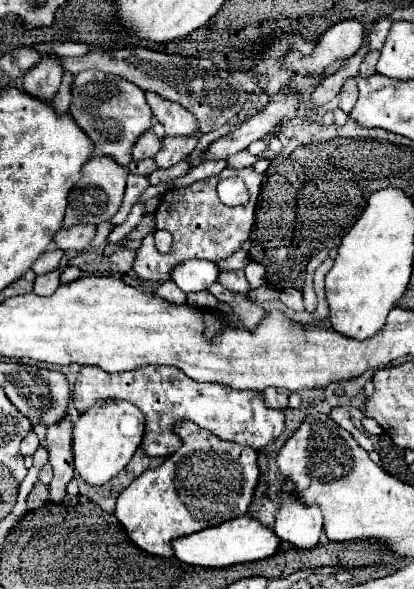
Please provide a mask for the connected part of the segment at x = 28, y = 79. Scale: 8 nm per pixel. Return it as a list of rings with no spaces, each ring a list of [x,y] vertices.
[[[45,53],[41,61],[31,67],[23,77],[23,89],[29,91],[33,97],[41,97],[45,101],[51,101],[59,89],[63,77],[63,65],[61,57],[57,53]]]

